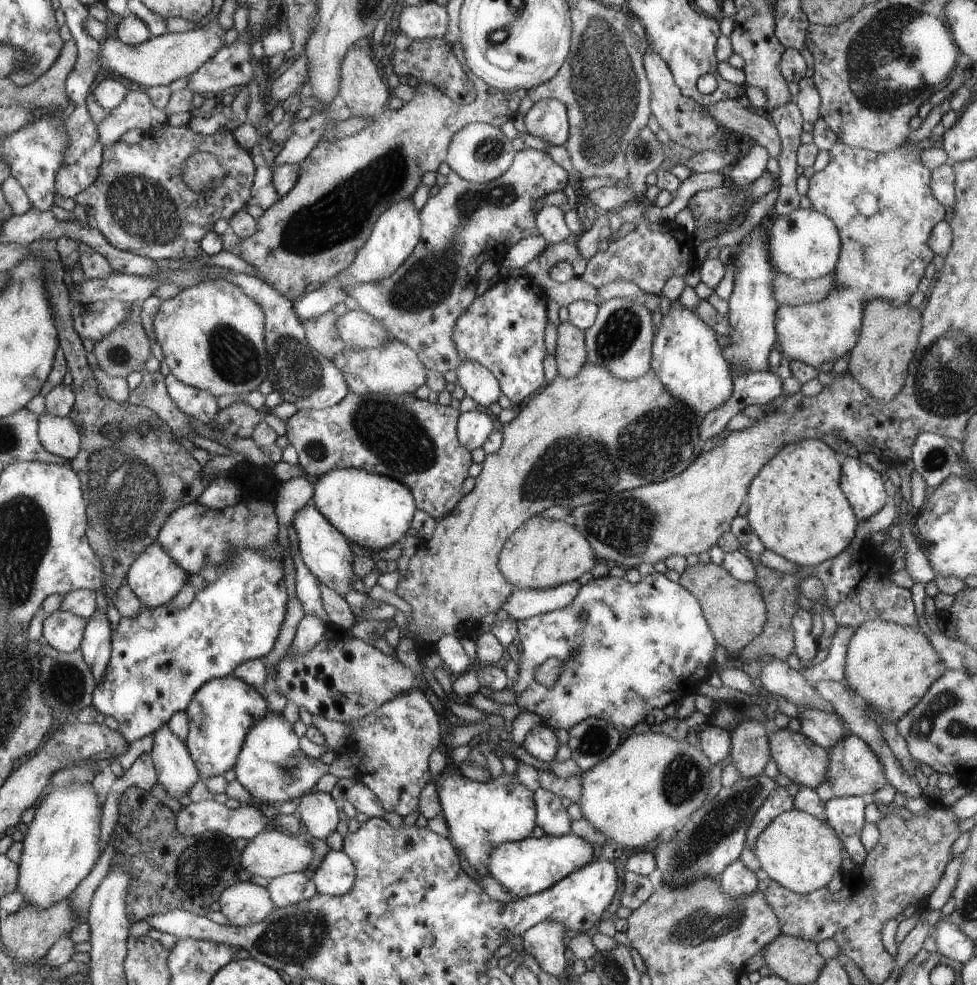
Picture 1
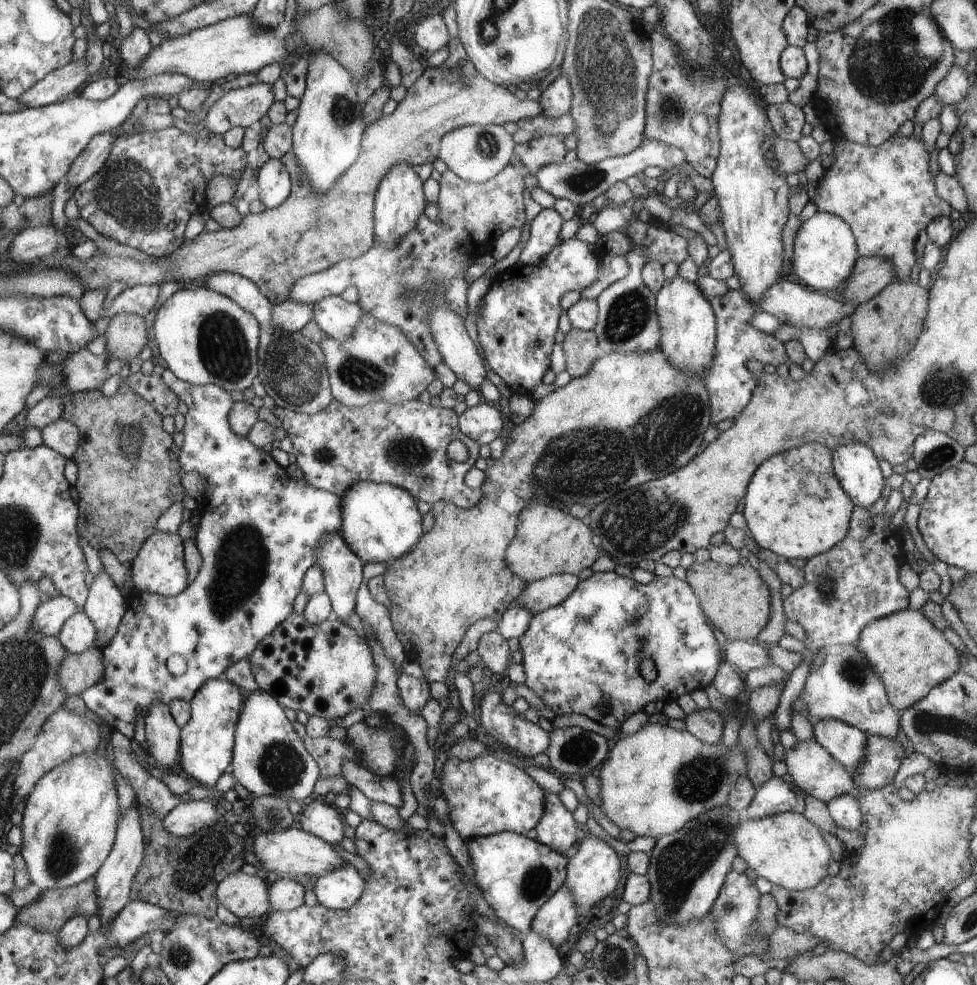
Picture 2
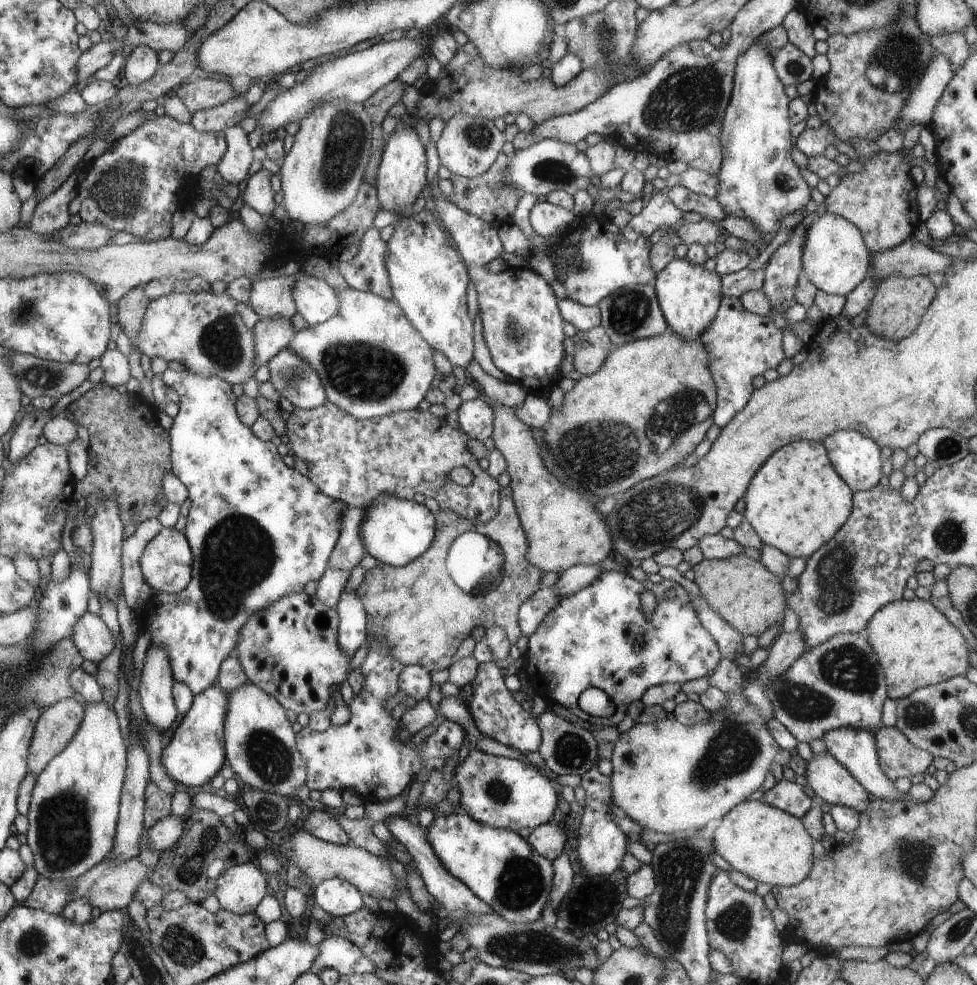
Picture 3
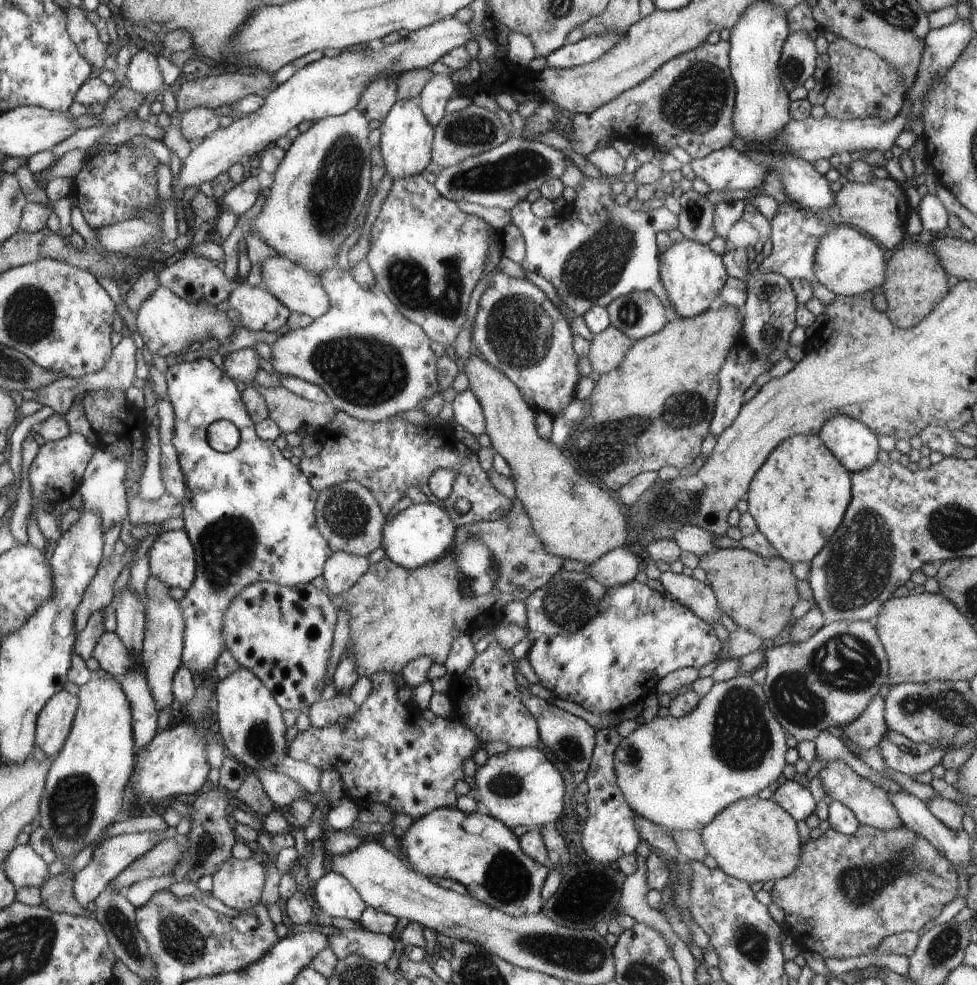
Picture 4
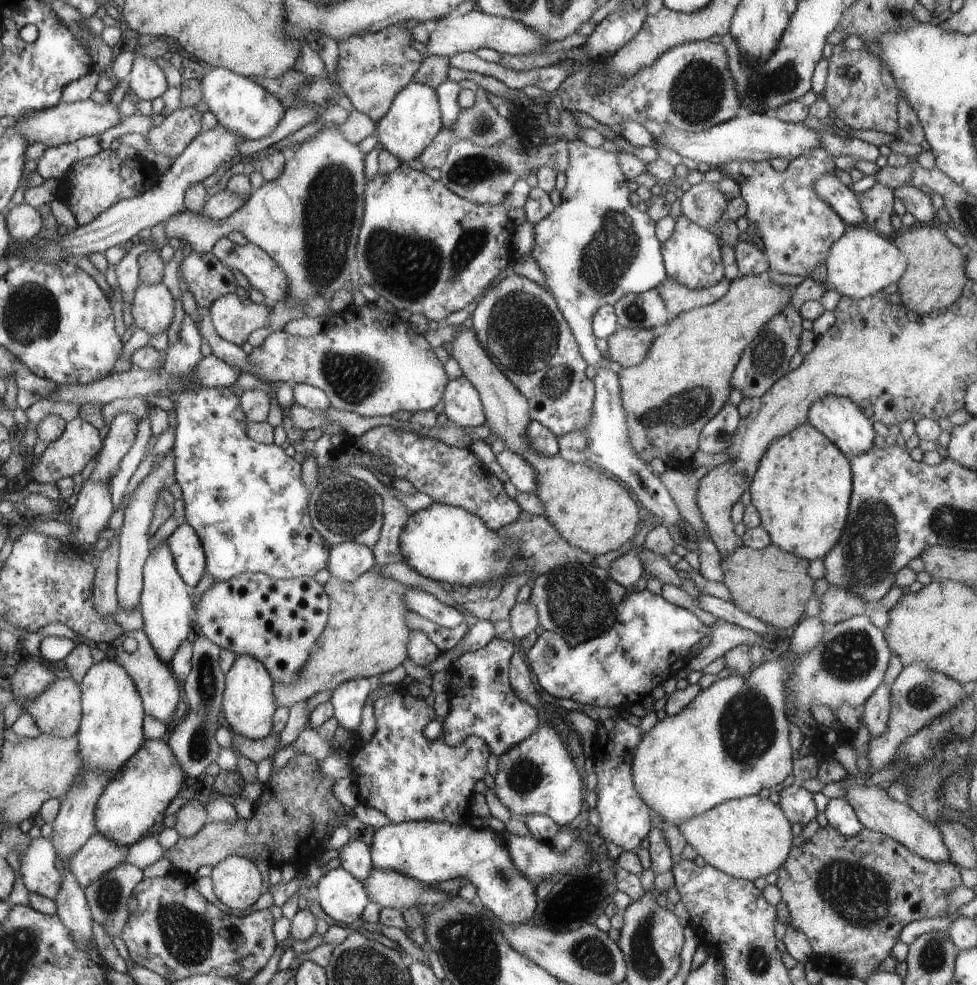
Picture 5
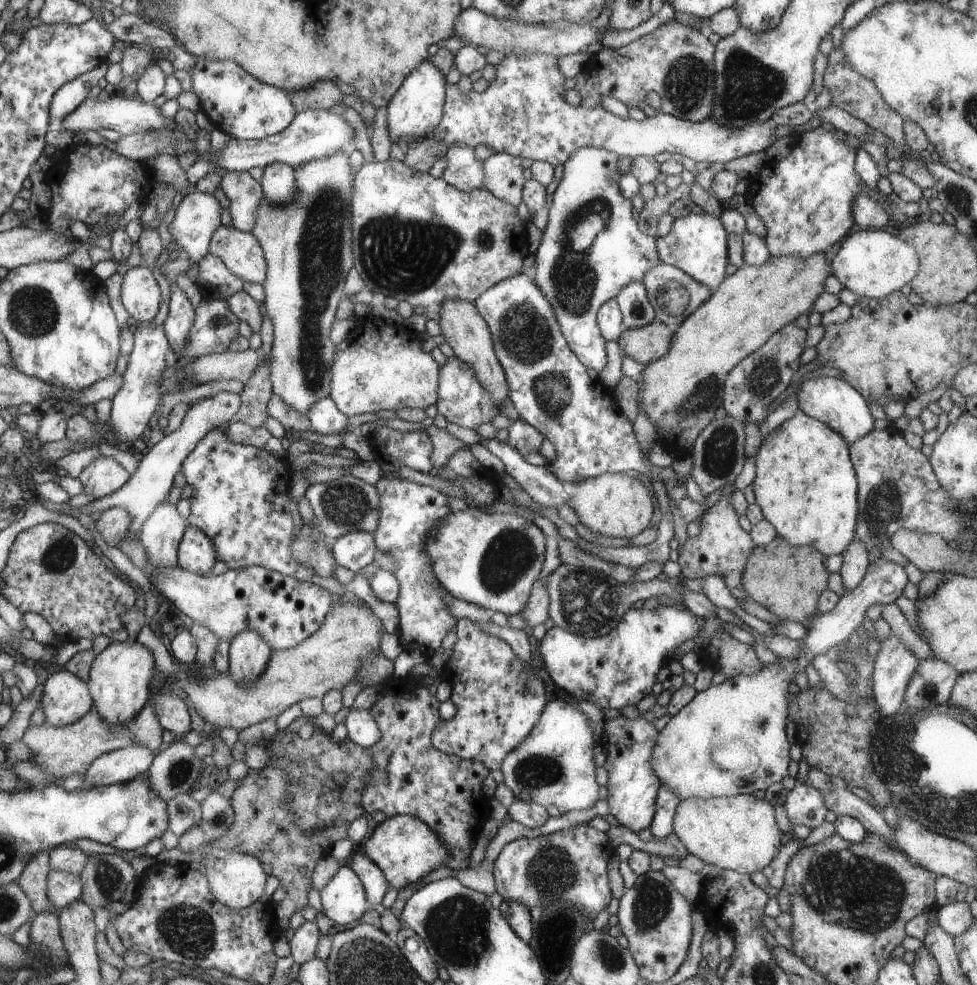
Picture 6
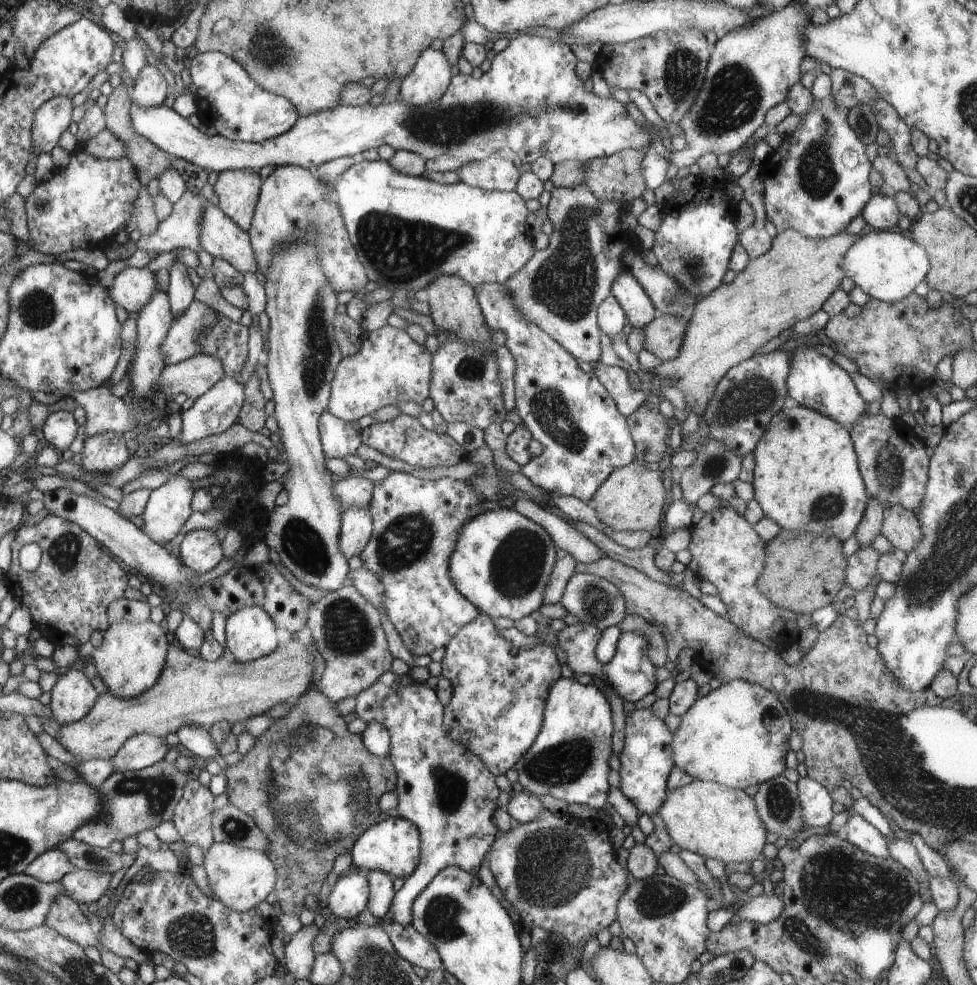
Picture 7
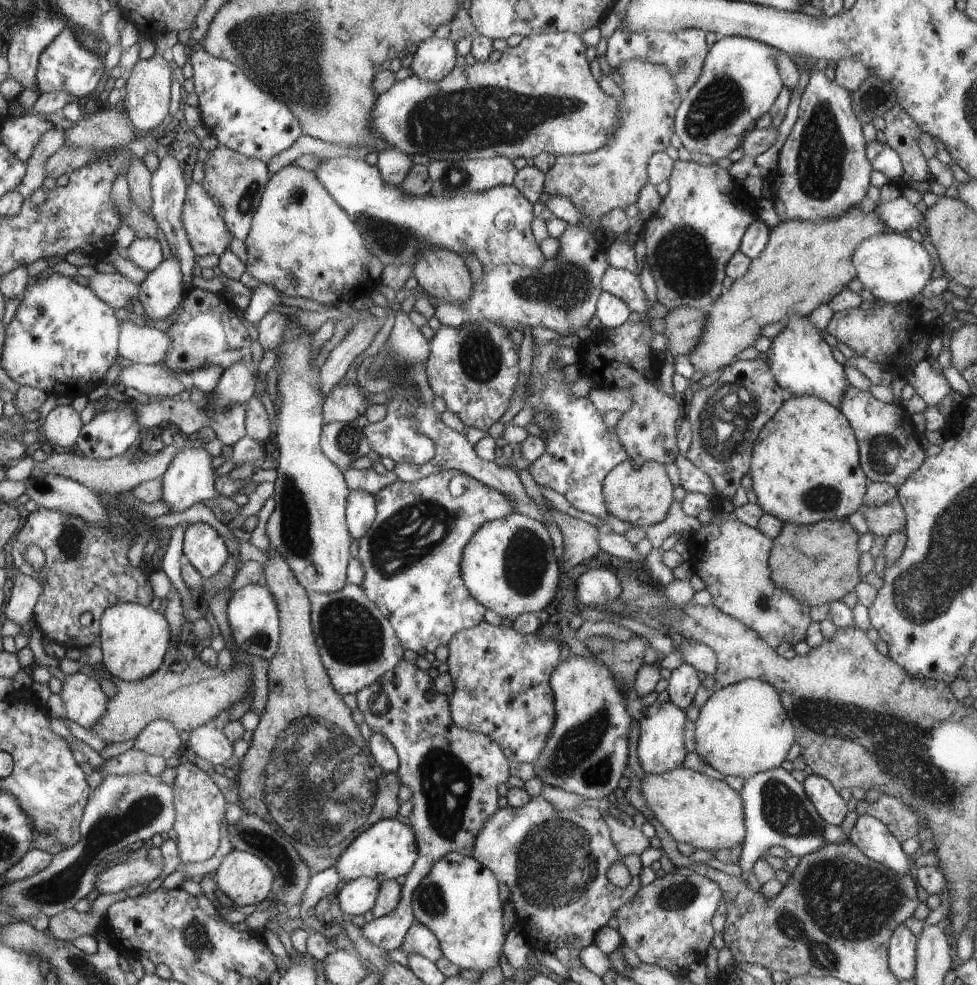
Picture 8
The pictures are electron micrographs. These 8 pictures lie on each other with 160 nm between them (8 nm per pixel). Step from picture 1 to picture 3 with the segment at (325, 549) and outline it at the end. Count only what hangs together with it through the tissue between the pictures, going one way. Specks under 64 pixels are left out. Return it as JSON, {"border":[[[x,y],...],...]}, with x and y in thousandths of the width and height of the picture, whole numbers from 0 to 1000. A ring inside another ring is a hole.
{"border":[[[352,598],[343,615],[348,626],[348,639],[345,646],[348,649],[350,660],[359,668],[376,650],[376,621],[364,600]]]}

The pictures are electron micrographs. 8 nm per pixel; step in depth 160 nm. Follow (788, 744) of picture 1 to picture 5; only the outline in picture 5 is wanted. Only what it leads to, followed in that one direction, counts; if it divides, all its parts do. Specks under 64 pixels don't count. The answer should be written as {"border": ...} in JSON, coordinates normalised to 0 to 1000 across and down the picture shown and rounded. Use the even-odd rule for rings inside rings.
{"border":[[[866,788],[860,793],[860,798],[865,804],[864,810],[873,817],[883,840],[914,851],[919,854],[919,857],[929,861],[933,867],[941,868],[945,872],[956,875],[973,875],[973,864],[968,861],[964,846],[957,836],[944,830],[929,816],[922,815],[910,808],[907,801],[903,801],[900,797],[877,796],[865,790]]]}

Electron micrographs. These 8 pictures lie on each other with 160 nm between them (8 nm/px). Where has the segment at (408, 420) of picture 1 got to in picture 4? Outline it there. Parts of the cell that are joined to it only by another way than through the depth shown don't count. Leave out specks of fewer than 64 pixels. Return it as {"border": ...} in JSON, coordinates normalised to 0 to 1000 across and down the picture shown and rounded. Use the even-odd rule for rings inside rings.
{"border":[[[346,417],[339,428],[328,435],[324,442],[328,459],[321,464],[308,467],[305,473],[325,499],[340,496],[354,488],[364,488],[381,499],[391,520],[397,523],[401,514],[411,504],[416,504],[416,497],[426,493],[439,505],[440,511],[451,513],[465,523],[464,530],[467,534],[495,532],[513,527],[525,514],[524,508],[514,504],[502,491],[499,481],[489,471],[489,463],[465,445],[463,436],[454,432],[433,434],[405,423],[380,429]],[[448,476],[465,476],[470,481],[466,485],[464,498],[454,509],[442,503],[438,493],[443,479]],[[469,506],[477,506],[481,510],[478,522],[466,521],[465,511]]]}

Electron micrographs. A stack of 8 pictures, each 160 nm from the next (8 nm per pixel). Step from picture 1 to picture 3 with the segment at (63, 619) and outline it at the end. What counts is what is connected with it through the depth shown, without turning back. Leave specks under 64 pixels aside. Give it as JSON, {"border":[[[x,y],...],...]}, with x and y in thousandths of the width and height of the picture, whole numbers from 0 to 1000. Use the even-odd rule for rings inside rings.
{"border":[[[87,621],[76,634],[73,649],[87,671],[101,673],[117,658],[117,648],[102,624]]]}

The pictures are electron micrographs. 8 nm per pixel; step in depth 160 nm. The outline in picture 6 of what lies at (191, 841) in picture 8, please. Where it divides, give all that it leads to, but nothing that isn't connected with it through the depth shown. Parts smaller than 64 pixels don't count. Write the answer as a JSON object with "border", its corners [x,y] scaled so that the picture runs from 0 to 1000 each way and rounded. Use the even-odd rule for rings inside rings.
{"border":[[[194,805],[179,808],[171,814],[173,842],[183,850],[193,841],[206,837],[206,815],[194,809]]]}

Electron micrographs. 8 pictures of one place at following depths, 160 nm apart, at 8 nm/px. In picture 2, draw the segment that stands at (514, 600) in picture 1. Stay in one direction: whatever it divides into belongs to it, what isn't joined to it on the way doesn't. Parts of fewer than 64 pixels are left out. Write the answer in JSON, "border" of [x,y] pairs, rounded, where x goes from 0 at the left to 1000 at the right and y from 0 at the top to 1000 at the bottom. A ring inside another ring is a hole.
{"border":[[[581,582],[545,590],[539,592],[538,597],[532,602],[530,614],[539,617],[547,624],[554,622],[579,609],[585,600],[590,599],[591,592],[591,586]]]}

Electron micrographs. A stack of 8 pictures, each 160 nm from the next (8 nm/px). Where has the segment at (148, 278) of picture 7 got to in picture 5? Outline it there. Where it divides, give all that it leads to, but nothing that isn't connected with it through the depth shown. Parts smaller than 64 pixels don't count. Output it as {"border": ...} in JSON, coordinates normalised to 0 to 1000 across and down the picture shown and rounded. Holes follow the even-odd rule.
{"border":[[[143,286],[137,296],[135,319],[136,333],[145,333],[154,341],[168,337],[178,325],[178,304],[172,292],[163,288]]]}

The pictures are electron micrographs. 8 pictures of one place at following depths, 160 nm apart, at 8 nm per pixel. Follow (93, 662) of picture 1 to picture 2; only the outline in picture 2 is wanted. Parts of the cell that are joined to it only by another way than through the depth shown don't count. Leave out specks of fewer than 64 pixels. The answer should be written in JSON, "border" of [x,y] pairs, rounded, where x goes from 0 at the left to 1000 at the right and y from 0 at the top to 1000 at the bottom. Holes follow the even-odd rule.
{"border":[[[106,577],[105,581],[96,585],[90,608],[83,617],[99,638],[96,658],[105,662],[115,652],[129,618],[129,607]]]}

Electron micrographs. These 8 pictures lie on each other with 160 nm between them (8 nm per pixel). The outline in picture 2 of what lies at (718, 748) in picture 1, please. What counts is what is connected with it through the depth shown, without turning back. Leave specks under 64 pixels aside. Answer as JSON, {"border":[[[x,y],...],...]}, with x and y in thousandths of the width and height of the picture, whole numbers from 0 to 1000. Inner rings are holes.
{"border":[[[729,719],[714,720],[707,726],[702,726],[702,741],[709,744],[714,751],[726,756],[737,756],[742,728]]]}

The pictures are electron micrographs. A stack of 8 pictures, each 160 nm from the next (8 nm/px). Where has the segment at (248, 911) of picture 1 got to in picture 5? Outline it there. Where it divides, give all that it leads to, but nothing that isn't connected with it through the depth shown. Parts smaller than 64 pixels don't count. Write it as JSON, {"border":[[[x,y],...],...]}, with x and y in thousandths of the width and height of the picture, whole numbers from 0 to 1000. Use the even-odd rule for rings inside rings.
{"border":[[[232,869],[218,878],[215,891],[221,912],[238,924],[252,924],[266,912],[268,887],[252,870]]]}

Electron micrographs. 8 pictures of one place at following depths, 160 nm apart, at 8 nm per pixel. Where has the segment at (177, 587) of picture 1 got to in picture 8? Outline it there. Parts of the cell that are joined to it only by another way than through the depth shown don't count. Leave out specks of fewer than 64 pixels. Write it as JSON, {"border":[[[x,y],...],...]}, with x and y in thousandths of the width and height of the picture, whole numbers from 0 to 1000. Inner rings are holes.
{"border":[[[198,531],[187,542],[187,566],[209,588],[221,583],[235,564],[229,547],[214,532]]]}

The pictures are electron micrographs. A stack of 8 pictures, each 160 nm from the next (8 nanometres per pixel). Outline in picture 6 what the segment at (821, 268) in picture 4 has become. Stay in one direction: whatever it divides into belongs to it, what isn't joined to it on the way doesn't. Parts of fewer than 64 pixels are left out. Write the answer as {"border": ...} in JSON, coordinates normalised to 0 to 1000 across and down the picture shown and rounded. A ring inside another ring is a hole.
{"border":[[[875,231],[862,244],[849,269],[863,292],[879,303],[902,304],[933,286],[940,276],[941,262],[938,253],[921,241],[901,232]]]}

